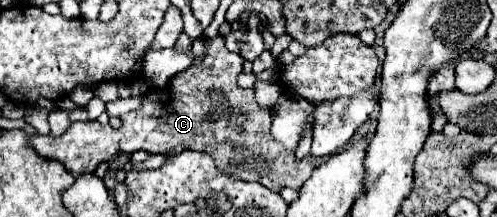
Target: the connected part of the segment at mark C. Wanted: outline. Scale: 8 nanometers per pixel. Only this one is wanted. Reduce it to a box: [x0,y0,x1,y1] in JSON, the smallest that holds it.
[29,36,327,192]

